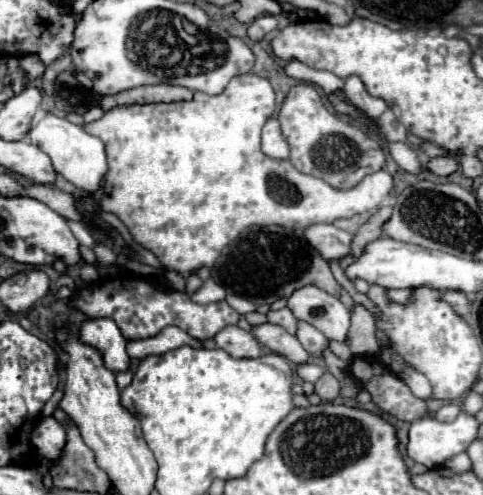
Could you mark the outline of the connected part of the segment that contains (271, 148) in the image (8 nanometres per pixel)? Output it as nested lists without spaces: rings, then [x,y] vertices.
[[[269,119],[263,127],[263,153],[273,159],[289,159],[289,143],[281,133],[277,119]]]

